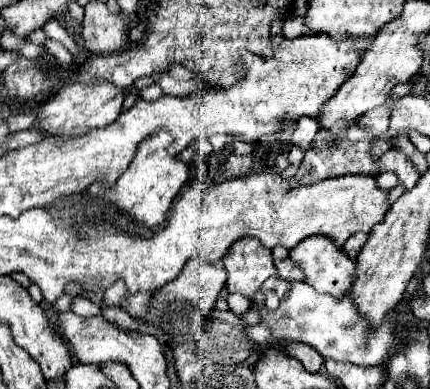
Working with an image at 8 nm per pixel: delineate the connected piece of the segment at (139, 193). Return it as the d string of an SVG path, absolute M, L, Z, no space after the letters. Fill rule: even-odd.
M159 129L157 133L145 137L139 143L133 161L119 175L119 179L113 185L93 183L89 187L89 199L109 201L111 205L115 205L117 209L121 209L123 213L131 215L133 219L137 219L139 223L143 223L147 227L159 225L165 219L173 199L177 197L177 193L181 191L183 183L189 177L189 167L179 159L179 155L171 155L167 151L171 141L173 139L171 139L169 131L165 131L165 129Z

